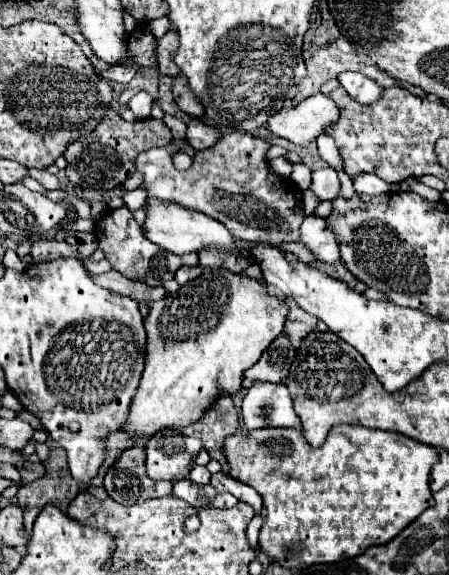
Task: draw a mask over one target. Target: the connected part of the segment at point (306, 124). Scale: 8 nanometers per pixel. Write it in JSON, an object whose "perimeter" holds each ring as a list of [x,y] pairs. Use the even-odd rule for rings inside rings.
{"perimeter":[[[314,94],[302,100],[296,108],[282,108],[278,114],[270,116],[268,130],[280,138],[294,142],[296,146],[308,146],[326,128],[336,124],[340,112],[334,100],[324,94]]]}

